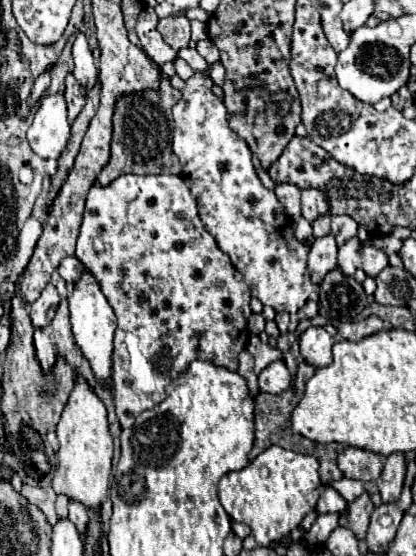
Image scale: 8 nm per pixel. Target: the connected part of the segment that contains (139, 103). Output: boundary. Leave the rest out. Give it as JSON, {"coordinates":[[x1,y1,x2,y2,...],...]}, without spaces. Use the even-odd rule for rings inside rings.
{"coordinates":[[160,73,160,87,154,91,138,91,126,93,116,101,114,119,112,119,112,153,108,165,100,171,96,183,108,185,118,175,136,173,182,173,180,161,172,151,172,135,170,135,170,117,174,103,182,97,178,89,174,89,168,81,166,73]]}

